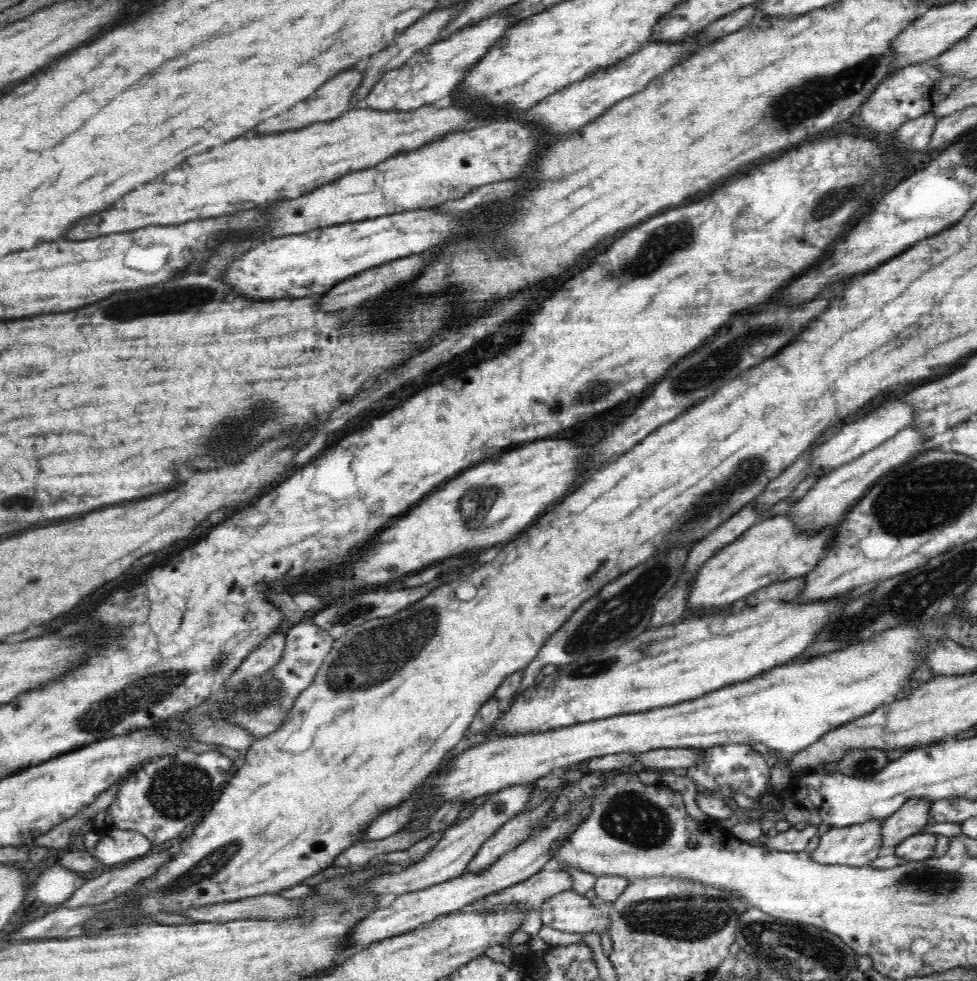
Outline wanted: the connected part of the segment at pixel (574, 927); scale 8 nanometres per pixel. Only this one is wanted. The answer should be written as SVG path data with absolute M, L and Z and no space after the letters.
M573 890L554 894L542 902L537 920L562 932L609 934L608 913L599 912L590 899Z

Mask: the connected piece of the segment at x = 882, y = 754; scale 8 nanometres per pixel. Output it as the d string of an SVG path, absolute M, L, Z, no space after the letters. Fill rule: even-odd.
M854 749L839 760L838 769L848 776L871 779L887 764L888 753L882 749Z

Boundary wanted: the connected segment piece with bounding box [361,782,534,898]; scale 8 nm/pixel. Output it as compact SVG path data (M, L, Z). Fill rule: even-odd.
M534 782L518 784L518 786L506 786L500 792L491 794L490 798L461 823L452 825L443 832L442 839L428 852L422 860L408 866L398 874L388 873L376 878L370 878L361 892L380 894L386 898L392 898L404 893L420 891L430 886L463 876L466 873L468 863L480 850L480 845L492 836L505 822L524 810L524 806L533 791Z

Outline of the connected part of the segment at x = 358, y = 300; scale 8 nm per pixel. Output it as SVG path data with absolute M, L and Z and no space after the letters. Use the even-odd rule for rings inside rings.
M422 252L422 254L416 254L416 256L408 256L408 258L400 258L400 260L382 264L382 266L378 266L378 268L370 268L368 272L358 274L358 276L346 280L346 282L334 286L334 288L322 298L322 308L324 308L326 312L334 312L334 310L346 310L346 312L348 312L348 310L352 310L356 304L362 304L362 302L366 302L366 300L370 300L370 298L374 298L374 296L380 296L382 292L386 292L386 290L390 290L390 288L394 288L394 286L398 286L398 284L404 284L404 282L414 280L414 278L422 272L422 268L426 266L426 262L428 262L430 258L432 258L430 252Z

